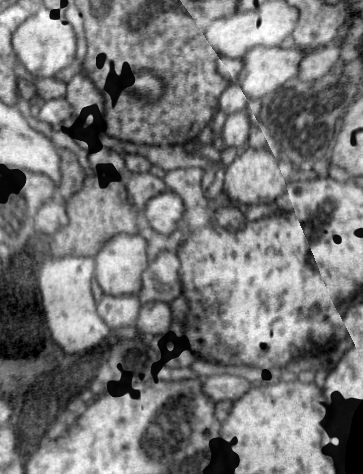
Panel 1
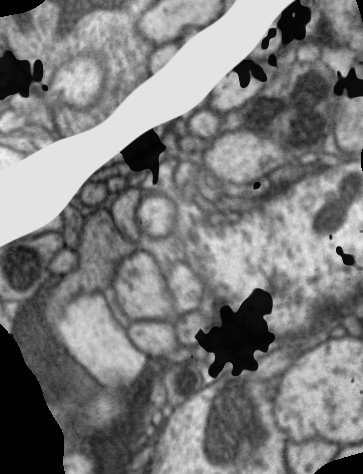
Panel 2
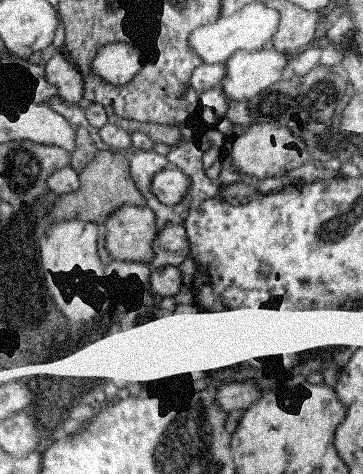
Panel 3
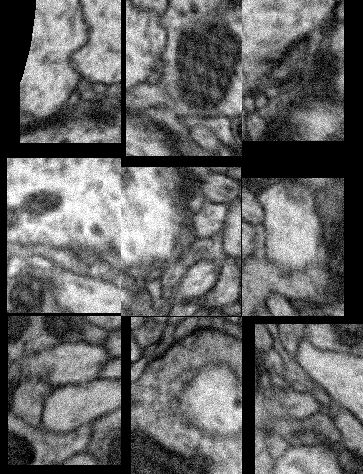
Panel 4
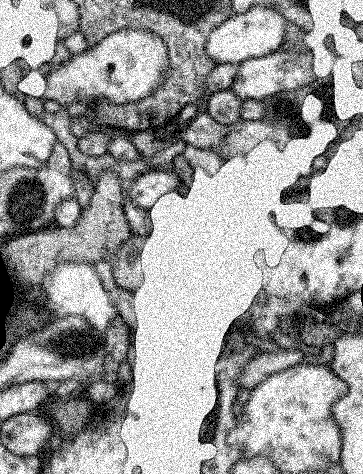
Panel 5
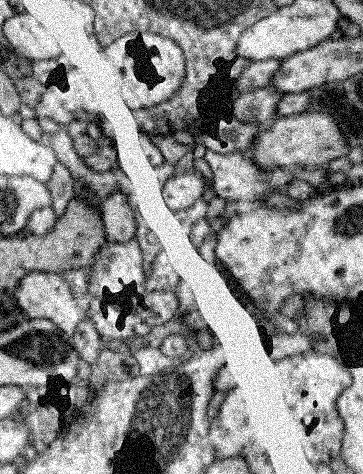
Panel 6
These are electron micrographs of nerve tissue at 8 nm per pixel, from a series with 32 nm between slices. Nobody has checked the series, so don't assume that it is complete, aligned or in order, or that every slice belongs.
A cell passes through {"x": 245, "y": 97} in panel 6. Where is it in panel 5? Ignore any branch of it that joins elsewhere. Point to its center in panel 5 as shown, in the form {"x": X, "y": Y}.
{"x": 224, "y": 106}

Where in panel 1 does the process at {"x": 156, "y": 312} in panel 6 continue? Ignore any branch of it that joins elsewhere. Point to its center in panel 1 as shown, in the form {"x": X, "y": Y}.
{"x": 154, "y": 319}

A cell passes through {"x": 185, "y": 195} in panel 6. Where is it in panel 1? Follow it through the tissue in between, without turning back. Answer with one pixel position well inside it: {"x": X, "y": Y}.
{"x": 165, "y": 212}

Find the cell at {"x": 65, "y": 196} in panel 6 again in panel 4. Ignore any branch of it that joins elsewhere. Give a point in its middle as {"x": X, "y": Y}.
{"x": 289, "y": 329}

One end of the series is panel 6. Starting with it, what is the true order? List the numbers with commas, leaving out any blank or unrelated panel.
6, 5, 4, 2, 3, 1

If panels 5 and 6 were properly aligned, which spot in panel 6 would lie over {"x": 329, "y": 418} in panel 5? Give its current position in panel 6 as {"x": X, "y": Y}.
{"x": 331, "y": 412}

